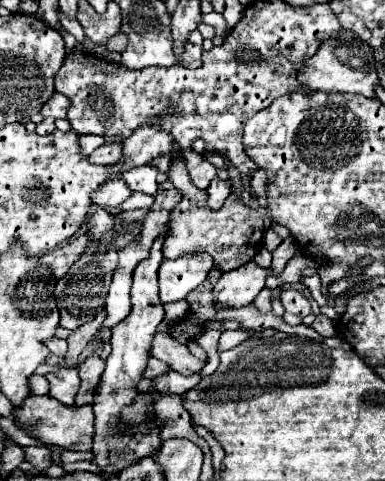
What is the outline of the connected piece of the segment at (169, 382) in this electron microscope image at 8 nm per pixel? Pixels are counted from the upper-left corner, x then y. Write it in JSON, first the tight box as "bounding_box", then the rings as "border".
{"bounding_box":[153,369,201,395],"border":[[[169,369],[167,373],[159,375],[153,379],[153,389],[159,393],[159,395],[183,395],[185,391],[193,389],[197,383],[201,381],[201,375],[195,373],[191,377],[185,377],[173,369]]]}

